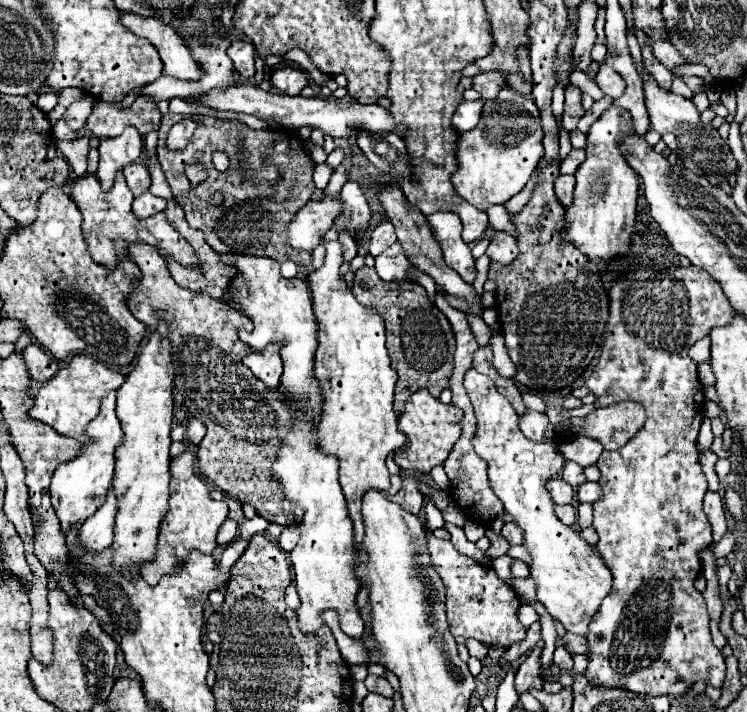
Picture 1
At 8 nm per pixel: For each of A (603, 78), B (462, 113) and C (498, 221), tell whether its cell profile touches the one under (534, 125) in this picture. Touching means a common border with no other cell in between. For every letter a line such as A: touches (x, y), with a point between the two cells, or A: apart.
A: apart
B: touches (478, 122)
C: touches (493, 204)

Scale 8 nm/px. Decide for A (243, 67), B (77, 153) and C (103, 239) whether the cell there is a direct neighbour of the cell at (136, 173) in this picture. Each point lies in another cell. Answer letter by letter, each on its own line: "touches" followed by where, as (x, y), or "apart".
A: apart
B: apart
C: touches (127, 184)

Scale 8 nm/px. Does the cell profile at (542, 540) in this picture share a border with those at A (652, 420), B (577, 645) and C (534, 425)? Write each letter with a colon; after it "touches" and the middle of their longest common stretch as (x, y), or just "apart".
A: touches (607, 593)
B: touches (575, 633)
C: touches (527, 437)

